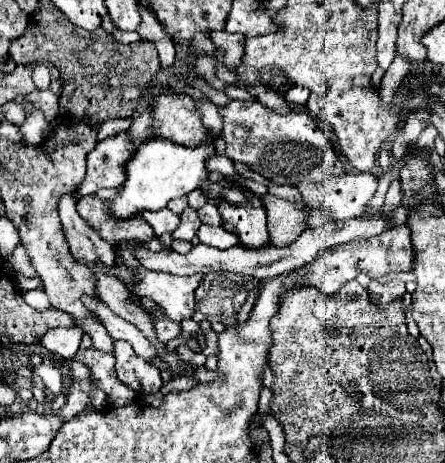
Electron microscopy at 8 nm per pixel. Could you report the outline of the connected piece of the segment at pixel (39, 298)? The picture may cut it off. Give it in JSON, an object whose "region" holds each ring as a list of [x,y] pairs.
{"region":[[[42,288],[26,290],[26,292],[22,292],[22,298],[24,298],[30,306],[34,306],[34,308],[38,308],[38,310],[50,308],[50,302],[48,302],[48,298],[46,298],[46,294],[44,294]]]}

